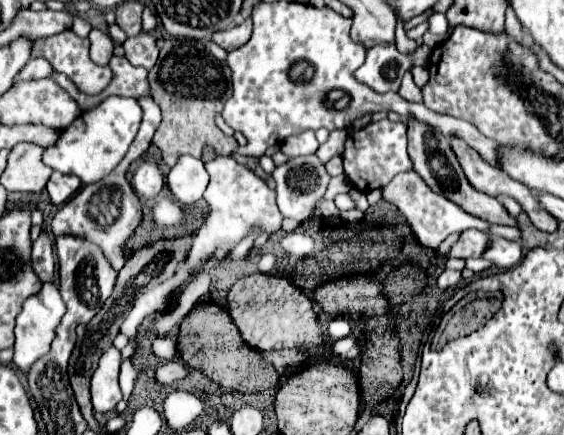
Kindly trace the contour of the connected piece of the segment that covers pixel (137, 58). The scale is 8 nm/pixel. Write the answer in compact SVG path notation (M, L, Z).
M140 31L134 37L128 37L124 41L124 57L134 65L134 67L144 67L152 69L152 65L158 61L160 49L156 47L156 37L152 33Z

